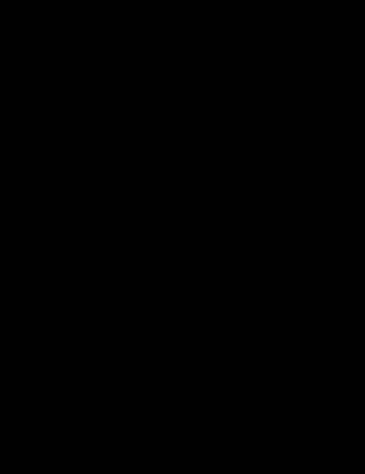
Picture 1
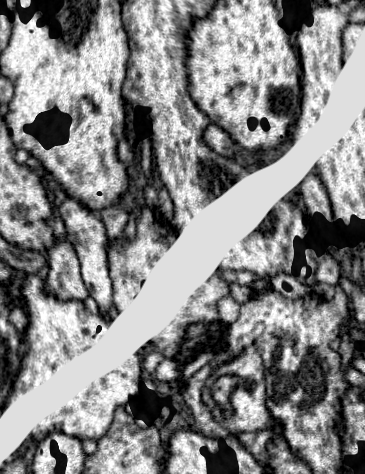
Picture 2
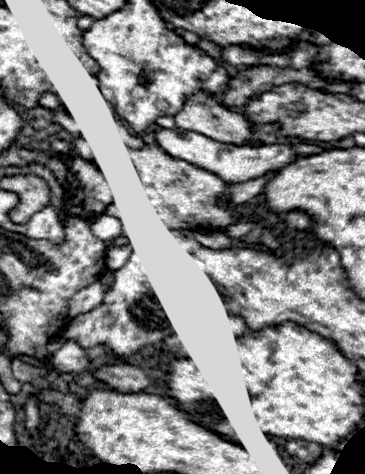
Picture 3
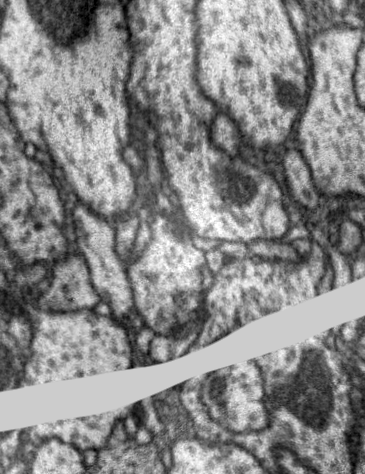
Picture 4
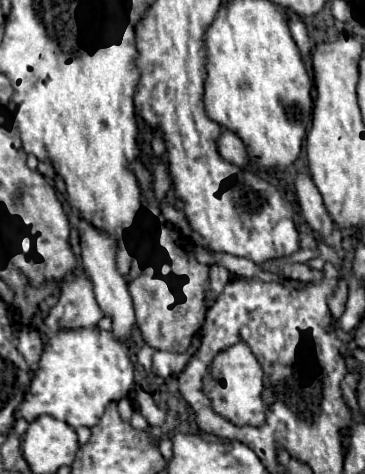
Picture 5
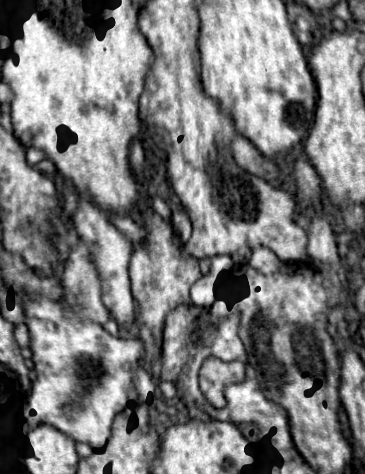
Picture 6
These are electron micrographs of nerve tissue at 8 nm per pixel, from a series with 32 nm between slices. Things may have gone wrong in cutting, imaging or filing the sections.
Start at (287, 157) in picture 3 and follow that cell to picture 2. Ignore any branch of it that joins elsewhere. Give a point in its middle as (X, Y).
(87, 234)

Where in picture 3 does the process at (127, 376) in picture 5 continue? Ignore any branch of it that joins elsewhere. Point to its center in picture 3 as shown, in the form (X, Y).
(143, 68)

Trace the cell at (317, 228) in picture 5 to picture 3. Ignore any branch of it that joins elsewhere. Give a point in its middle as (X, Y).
(129, 379)

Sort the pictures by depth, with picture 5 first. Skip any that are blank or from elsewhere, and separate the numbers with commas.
5, 4, 2, 3, 6

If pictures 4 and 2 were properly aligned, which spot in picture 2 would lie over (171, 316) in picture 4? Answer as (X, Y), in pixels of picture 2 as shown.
(182, 345)

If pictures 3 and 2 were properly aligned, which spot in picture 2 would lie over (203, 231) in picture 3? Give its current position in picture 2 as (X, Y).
(163, 218)

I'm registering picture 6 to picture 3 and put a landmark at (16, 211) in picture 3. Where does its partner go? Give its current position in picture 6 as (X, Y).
(233, 377)

